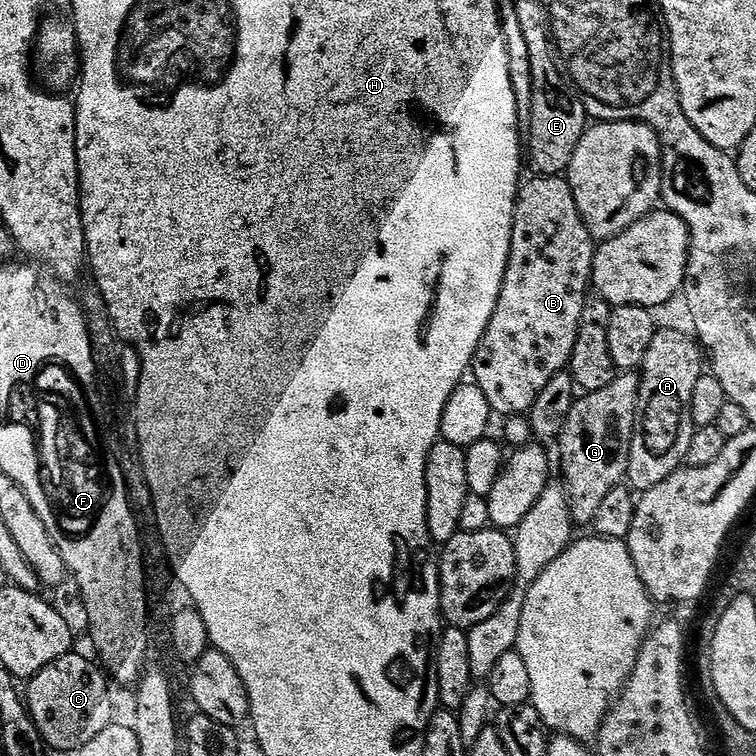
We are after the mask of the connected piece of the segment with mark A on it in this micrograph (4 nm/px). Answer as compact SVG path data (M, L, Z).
M661 327L654 334L654 342L650 342L638 372L640 393L626 480L640 494L680 471L692 448L692 435L698 432L692 417L692 399L694 390L700 387L701 376L705 375L706 359L699 343L689 333L688 336L676 328Z

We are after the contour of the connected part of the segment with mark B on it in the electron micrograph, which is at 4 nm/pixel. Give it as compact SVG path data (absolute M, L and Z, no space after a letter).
M540 178L536 180L537 184L525 183L520 189L520 194L516 198L516 213L514 214L514 230L512 231L512 241L510 242L510 258L508 259L508 265L506 266L506 274L504 275L504 281L502 282L502 290L498 294L498 306L494 306L494 318L490 318L490 326L486 326L486 334L482 338L482 342L478 346L476 351L476 357L472 359L472 367L470 369L470 376L474 383L477 384L486 396L486 401L489 403L491 411L498 414L501 412L501 417L507 418L510 416L519 416L527 413L531 409L532 404L538 398L538 394L542 394L542 390L546 390L546 386L552 381L553 378L559 373L565 371L568 367L568 360L572 357L572 351L574 350L574 338L578 338L578 326L580 325L580 319L582 318L582 310L584 309L584 302L590 292L590 281L592 279L592 254L594 251L594 241L592 233L587 224L584 223L584 219L580 217L580 211L578 206L574 202L574 194L568 189L559 179L556 178Z

